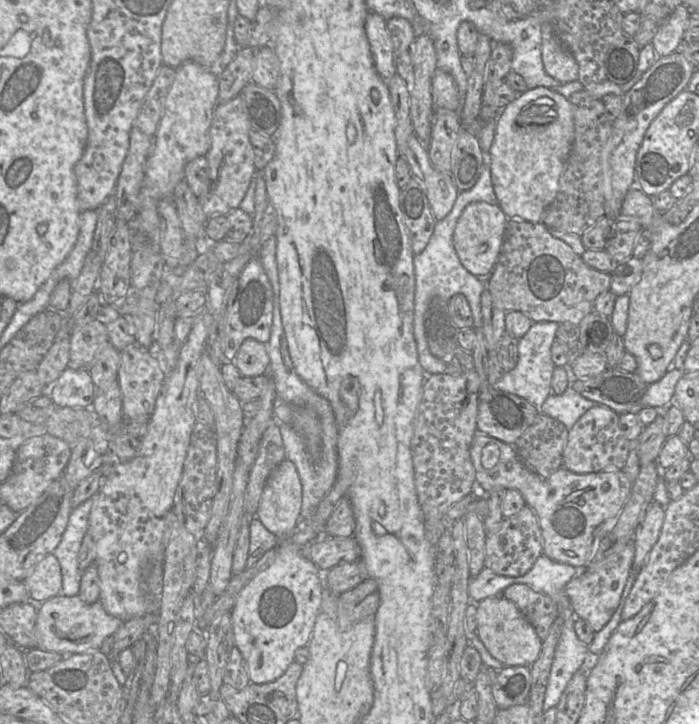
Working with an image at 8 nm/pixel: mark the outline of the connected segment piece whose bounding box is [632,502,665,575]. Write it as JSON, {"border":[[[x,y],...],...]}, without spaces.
{"border":[[[653,502],[643,521],[638,526],[633,539],[635,555],[632,564],[632,575],[637,575],[647,560],[647,557],[657,542],[664,523],[665,508]]]}

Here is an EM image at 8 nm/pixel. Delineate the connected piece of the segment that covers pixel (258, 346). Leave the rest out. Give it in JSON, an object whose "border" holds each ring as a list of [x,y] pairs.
{"border":[[[252,338],[245,339],[236,354],[234,364],[242,376],[267,375],[270,366],[267,345]]]}

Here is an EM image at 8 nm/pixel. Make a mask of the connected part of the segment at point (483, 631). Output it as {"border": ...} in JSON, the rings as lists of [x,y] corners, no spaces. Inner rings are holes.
{"border":[[[504,596],[488,597],[477,603],[477,637],[489,653],[506,667],[530,667],[540,656],[542,640],[520,609]]]}

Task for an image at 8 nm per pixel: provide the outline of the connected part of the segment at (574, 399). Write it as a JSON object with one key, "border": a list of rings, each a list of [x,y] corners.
{"border":[[[571,386],[560,395],[551,393],[540,406],[541,413],[546,414],[570,430],[576,421],[591,407],[602,405],[584,398]]]}

